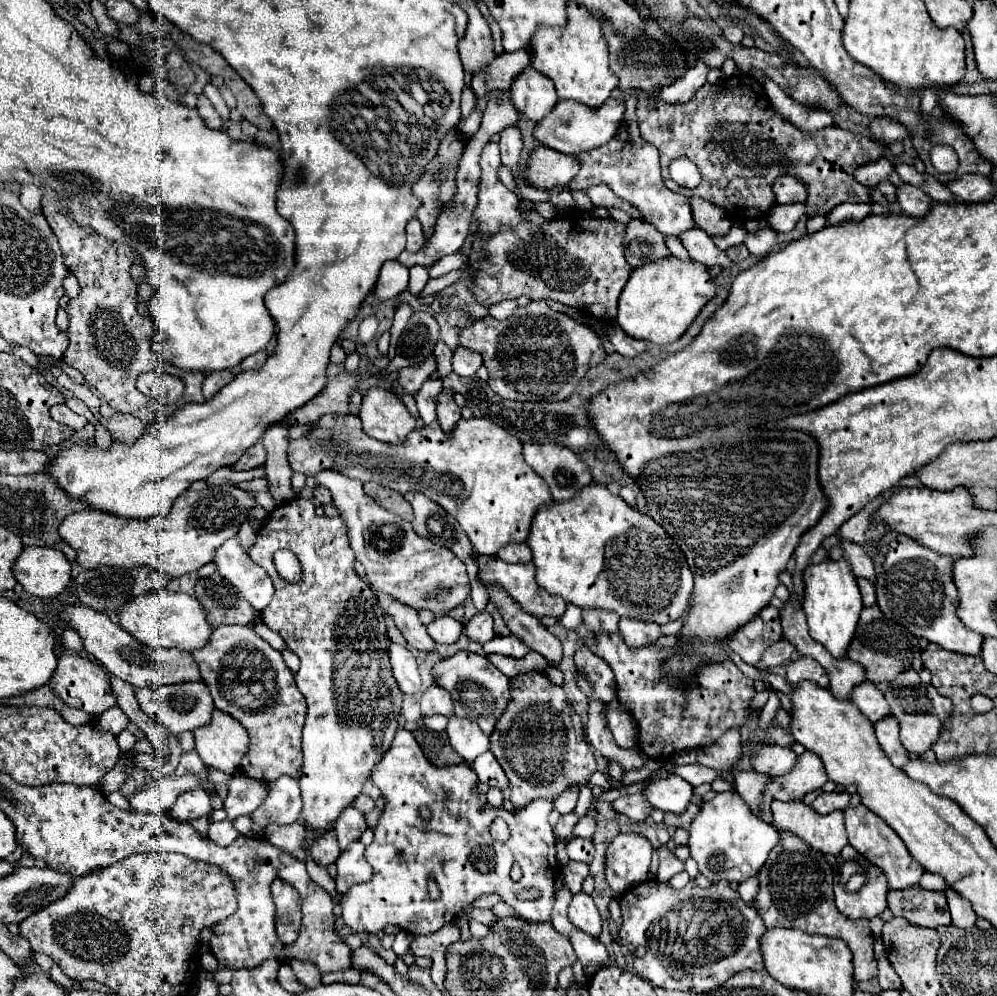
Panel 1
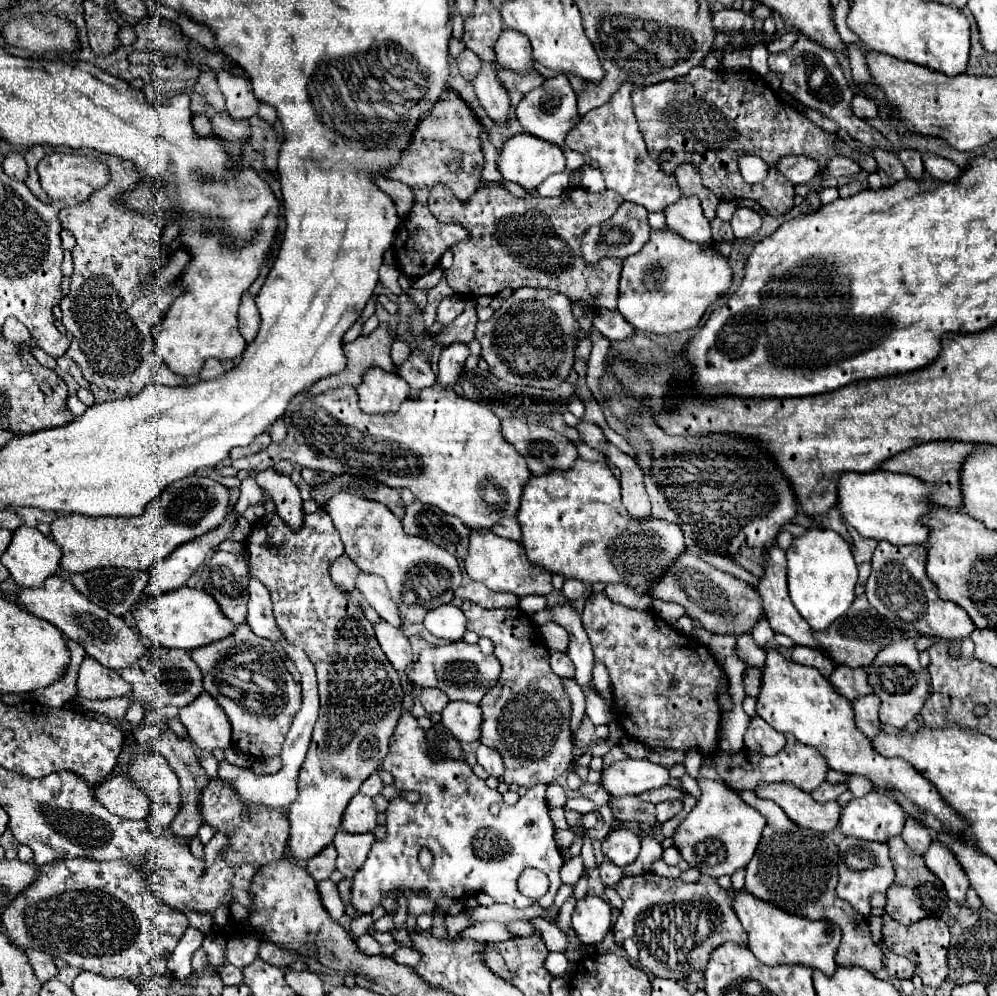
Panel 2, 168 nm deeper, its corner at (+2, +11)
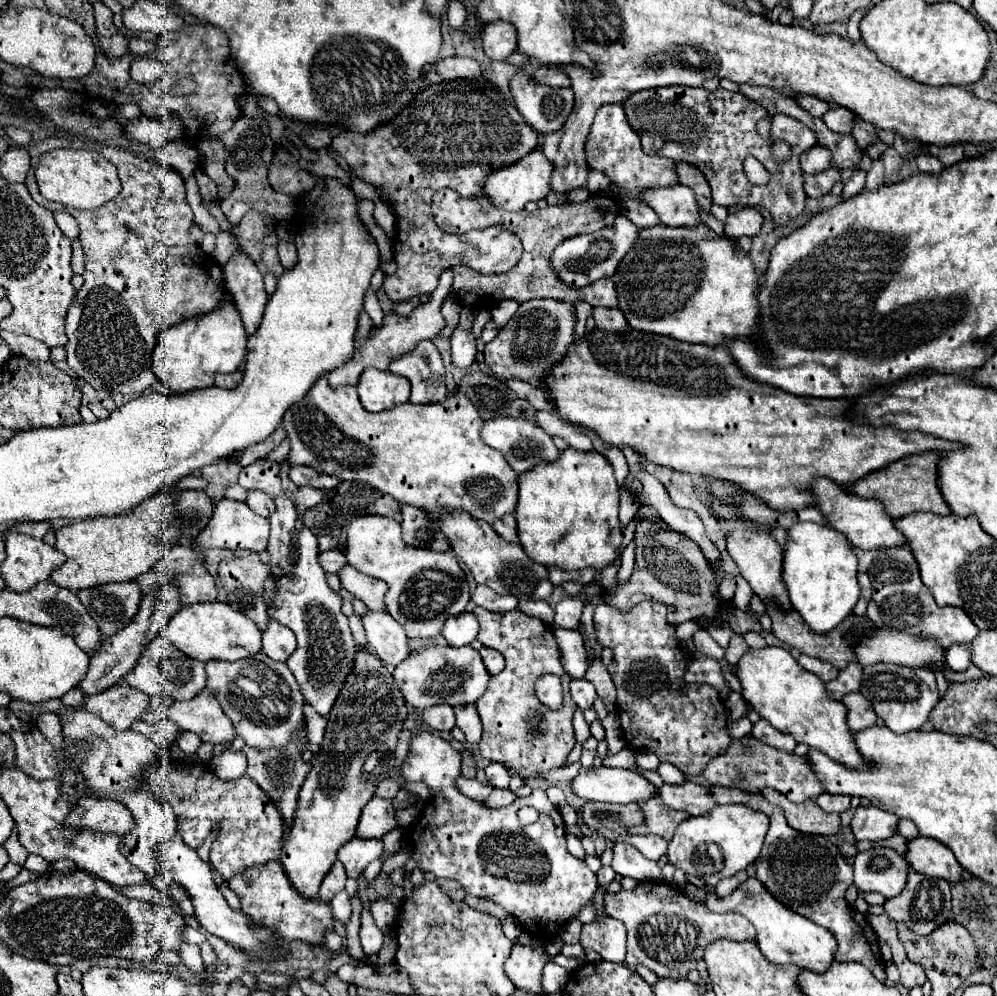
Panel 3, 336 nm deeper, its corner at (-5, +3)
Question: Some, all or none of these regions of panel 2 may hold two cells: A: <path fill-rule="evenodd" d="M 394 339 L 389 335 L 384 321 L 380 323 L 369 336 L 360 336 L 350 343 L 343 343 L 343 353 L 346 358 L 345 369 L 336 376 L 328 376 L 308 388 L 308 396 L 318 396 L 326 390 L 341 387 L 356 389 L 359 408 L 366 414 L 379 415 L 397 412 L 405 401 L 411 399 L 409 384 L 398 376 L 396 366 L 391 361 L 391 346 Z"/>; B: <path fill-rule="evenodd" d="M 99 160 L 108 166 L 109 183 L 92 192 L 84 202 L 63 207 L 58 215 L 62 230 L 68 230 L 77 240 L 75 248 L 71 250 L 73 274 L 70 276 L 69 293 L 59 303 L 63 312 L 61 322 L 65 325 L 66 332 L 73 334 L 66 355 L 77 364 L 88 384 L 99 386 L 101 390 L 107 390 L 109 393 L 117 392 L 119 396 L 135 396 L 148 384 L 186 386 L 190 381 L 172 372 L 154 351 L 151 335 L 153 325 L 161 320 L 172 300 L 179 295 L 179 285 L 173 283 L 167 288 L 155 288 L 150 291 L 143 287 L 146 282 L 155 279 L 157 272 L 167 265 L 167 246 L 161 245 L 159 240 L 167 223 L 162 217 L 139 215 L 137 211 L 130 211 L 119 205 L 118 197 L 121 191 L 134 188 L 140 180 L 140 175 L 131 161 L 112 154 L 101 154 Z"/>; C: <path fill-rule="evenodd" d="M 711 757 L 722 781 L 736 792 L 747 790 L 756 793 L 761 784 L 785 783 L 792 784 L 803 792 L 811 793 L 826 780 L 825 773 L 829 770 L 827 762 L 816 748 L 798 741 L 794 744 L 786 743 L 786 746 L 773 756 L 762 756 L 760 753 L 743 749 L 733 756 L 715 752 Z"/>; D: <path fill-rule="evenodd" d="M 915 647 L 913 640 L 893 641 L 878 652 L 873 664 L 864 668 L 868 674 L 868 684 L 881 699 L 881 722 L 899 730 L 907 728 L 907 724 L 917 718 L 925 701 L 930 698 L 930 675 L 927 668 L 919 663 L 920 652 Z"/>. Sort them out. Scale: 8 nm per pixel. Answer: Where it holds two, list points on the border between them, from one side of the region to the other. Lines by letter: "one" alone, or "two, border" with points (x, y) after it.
A: two, border (397, 374), (382, 369), (379, 366), (371, 367), (362, 376), (360, 384), (355, 388)
B: one
C: one
D: one

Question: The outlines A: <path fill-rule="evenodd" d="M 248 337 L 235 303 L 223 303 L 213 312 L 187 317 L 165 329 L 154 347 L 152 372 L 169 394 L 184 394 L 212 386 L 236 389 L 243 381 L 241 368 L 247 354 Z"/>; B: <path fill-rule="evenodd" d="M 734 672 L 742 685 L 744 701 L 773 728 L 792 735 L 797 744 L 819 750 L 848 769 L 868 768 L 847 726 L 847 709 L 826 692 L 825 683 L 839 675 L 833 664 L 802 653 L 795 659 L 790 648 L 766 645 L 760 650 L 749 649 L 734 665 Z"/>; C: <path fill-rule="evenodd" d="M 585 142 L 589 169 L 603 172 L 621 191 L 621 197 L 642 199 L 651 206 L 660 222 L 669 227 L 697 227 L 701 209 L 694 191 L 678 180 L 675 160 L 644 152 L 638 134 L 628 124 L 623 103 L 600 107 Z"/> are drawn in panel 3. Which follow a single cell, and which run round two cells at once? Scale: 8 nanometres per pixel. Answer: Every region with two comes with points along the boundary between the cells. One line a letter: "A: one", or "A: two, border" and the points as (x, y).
A: two, border (240, 370), (218, 372), (214, 376), (215, 385)
B: two, border (796, 658), (802, 667), (825, 682)
C: two, border (678, 182), (670, 186), (651, 187), (641, 194), (642, 198)

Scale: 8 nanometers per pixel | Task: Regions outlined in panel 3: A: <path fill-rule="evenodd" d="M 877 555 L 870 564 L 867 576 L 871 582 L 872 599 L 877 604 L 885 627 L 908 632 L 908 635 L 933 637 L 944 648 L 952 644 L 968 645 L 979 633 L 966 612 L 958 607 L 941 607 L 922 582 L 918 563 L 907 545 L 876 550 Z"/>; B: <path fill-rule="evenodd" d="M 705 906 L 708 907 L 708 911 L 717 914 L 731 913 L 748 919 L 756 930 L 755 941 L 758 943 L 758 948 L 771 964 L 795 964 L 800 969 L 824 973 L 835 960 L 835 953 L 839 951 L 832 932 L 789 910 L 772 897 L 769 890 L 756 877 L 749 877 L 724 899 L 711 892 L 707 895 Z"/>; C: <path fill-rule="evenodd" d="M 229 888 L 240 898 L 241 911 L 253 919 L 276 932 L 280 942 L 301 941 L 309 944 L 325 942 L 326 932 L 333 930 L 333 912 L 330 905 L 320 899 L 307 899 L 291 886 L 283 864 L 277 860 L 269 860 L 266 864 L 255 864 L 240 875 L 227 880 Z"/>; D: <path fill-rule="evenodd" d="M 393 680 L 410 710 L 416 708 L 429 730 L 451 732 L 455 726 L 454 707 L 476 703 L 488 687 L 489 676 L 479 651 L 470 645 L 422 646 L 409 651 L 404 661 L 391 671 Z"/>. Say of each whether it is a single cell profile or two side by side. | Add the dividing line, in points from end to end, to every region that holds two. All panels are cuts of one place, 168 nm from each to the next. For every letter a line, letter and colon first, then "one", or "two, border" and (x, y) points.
A: one
B: one
C: one
D: two, border (453, 707), (447, 703), (438, 703), (418, 712)

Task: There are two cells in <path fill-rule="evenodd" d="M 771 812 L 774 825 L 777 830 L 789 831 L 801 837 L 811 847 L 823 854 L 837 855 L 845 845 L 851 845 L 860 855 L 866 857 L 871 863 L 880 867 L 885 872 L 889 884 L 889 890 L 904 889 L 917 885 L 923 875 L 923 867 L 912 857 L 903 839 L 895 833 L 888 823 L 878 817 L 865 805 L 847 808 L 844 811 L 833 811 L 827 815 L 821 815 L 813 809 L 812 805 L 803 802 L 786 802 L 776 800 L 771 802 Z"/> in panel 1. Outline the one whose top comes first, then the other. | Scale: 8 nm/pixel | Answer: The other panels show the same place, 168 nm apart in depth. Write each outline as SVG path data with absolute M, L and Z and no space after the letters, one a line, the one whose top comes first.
M776 800L771 802L771 812L774 825L777 830L789 831L801 837L811 847L823 854L837 855L841 849L848 845L848 838L844 824L844 811L833 811L827 815L821 815L813 809L812 805L806 805L803 802L786 802Z
M859 804L844 810L844 824L848 844L885 872L889 890L904 889L919 883L923 867L920 867L920 863L912 857L903 839L881 817L867 809L865 805Z

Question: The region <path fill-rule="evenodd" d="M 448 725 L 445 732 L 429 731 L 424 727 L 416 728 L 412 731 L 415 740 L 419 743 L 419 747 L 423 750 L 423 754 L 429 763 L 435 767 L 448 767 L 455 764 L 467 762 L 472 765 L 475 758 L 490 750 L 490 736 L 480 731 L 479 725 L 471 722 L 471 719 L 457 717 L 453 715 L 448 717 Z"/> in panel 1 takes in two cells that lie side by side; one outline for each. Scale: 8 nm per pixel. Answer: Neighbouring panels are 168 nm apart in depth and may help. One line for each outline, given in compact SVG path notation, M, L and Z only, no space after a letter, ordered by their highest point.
M448 717L446 735L453 750L463 757L464 762L472 765L475 758L490 750L490 736L480 731L479 725L471 719Z
M424 727L416 728L412 731L415 740L419 743L419 747L423 750L423 754L429 763L435 767L448 767L464 762L463 757L453 750L449 744L446 732L429 731Z

